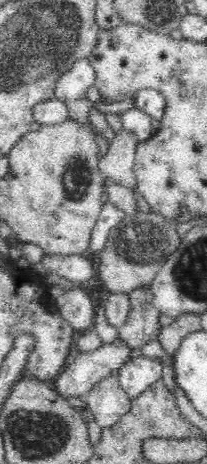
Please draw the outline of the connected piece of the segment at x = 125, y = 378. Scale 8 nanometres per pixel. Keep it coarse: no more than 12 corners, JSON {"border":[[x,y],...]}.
{"border":[[129,357],[116,370],[131,400],[162,376],[161,359]]}

